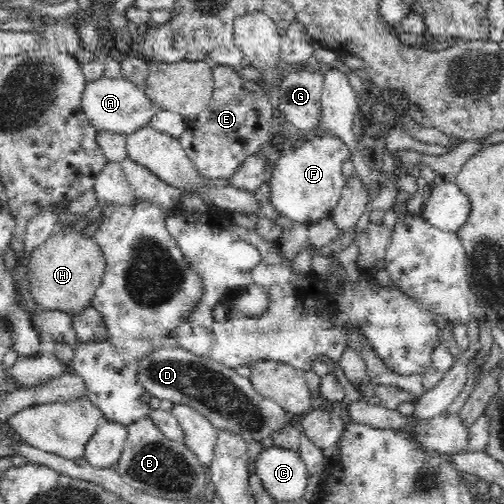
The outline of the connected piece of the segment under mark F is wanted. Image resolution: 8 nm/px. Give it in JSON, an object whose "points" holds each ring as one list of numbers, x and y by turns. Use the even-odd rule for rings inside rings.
{"points":[[318,134,303,138,295,144,294,150,282,155,274,166,268,182,271,204,280,215,308,226,332,217,343,198,343,192,351,186,352,176,348,178,342,172,342,166,350,156,348,146,340,138]]}

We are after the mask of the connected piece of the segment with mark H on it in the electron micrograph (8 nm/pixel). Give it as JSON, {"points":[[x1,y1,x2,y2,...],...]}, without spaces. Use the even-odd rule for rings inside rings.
{"points":[[67,219,58,224,53,236,33,250,27,266,27,279,31,295,42,309,61,310,74,316,91,305,94,293,103,279,106,259,94,236,84,236,82,231,76,232,74,228,65,225]]}

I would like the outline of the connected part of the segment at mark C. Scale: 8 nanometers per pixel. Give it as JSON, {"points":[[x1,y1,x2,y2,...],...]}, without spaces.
{"points":[[271,446,263,449,254,462,255,473,274,502,296,502,307,496,309,474,297,452]]}

